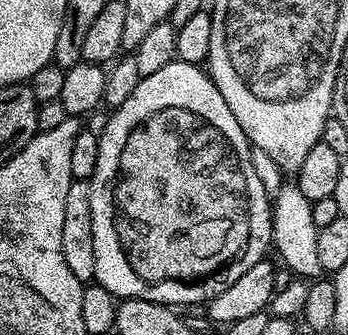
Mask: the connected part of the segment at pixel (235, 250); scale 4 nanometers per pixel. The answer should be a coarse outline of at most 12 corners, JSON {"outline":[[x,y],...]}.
{"outline":[[197,64],[101,129],[94,280],[205,305],[271,251],[251,142]]}

